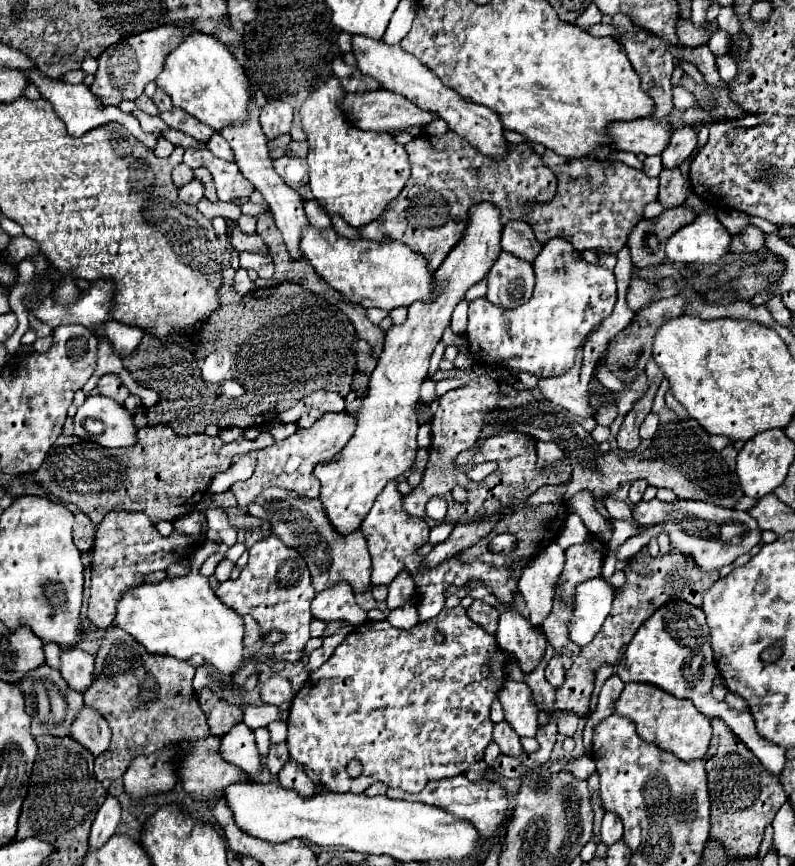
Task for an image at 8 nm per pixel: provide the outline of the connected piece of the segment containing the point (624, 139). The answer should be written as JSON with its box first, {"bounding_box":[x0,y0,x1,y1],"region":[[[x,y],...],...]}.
{"bounding_box":[609,118,673,156],"region":[[[641,118],[625,124],[611,124],[609,134],[613,138],[613,146],[617,150],[655,156],[661,154],[671,140],[673,126],[667,120],[651,120]]]}

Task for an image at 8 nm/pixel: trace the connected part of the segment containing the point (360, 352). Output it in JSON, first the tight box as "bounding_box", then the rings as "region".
{"bounding_box":[355,342,377,374],"region":[[[357,342],[355,350],[357,350],[357,370],[365,372],[365,374],[371,374],[375,370],[375,366],[377,366],[377,358],[373,356],[371,346],[367,342],[363,342],[363,344]]]}

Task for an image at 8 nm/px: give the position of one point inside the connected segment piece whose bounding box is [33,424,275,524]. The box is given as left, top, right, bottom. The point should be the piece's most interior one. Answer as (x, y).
(164, 476)

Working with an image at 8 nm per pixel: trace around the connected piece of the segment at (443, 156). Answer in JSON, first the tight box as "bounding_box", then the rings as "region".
{"bounding_box":[359,130,557,272],"region":[[[449,130],[439,138],[417,136],[405,144],[405,150],[411,164],[409,184],[401,190],[399,198],[387,206],[387,214],[383,214],[383,218],[359,228],[359,232],[367,240],[399,240],[411,246],[415,252],[423,254],[433,272],[465,236],[471,206],[479,202],[495,204],[501,212],[501,224],[505,226],[511,220],[525,218],[527,202],[543,204],[553,200],[557,192],[555,174],[541,162],[541,156],[533,152],[529,142],[507,144],[505,160],[493,160],[479,150],[473,152],[471,144],[463,136]]]}

